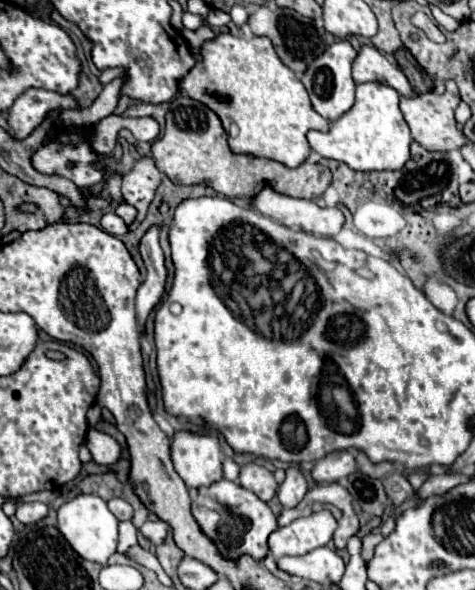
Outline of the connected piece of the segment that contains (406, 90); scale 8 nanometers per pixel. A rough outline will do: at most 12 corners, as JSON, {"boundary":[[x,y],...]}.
{"boundary":[[374,45],[360,47],[356,83],[378,81],[402,95],[414,93],[402,69]]}

